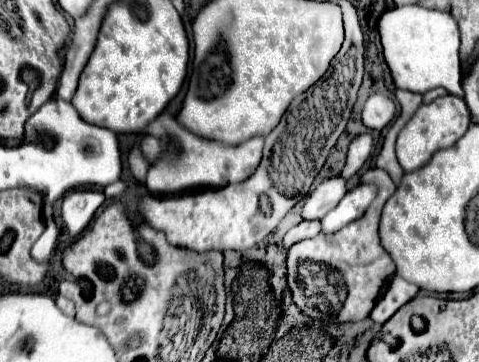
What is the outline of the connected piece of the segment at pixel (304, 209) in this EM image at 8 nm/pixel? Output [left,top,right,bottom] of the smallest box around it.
[301,176,345,220]

